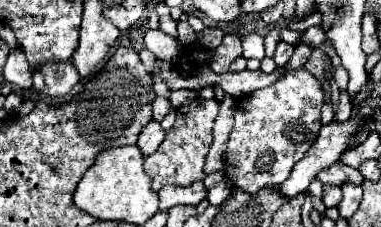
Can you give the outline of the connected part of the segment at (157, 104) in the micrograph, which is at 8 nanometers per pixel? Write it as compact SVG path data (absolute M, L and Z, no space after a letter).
M157 97L157 99L153 101L153 119L155 119L155 121L161 121L169 111L171 111L171 103L169 103L169 99L165 99L165 97Z

